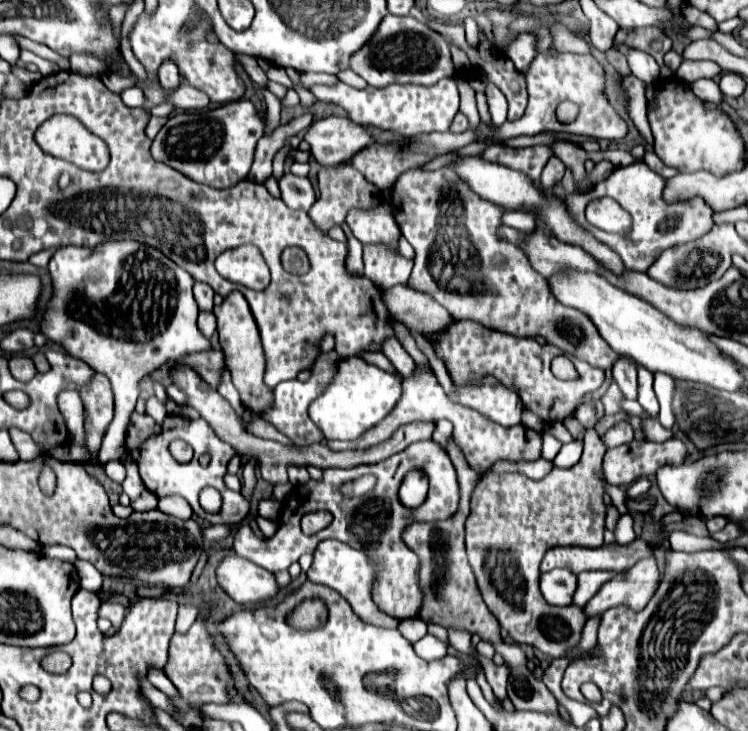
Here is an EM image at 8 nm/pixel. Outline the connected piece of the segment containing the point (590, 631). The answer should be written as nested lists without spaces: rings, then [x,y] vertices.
[[[600,615],[588,619],[582,631],[579,649],[587,650],[596,645],[600,619]]]

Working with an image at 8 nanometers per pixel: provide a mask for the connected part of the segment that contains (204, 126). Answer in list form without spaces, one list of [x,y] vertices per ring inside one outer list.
[[[240,99],[206,113],[182,113],[170,117],[152,141],[152,157],[196,183],[228,189],[248,177],[254,163],[256,143],[262,135],[264,119],[250,101]]]

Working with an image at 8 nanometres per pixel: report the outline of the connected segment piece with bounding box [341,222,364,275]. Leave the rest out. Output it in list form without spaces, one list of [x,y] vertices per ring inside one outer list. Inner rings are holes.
[[[344,222],[341,225],[346,237],[350,239],[350,248],[348,257],[346,259],[346,268],[349,273],[353,275],[363,275],[364,263],[363,263],[363,246],[362,244],[352,235],[348,225]]]

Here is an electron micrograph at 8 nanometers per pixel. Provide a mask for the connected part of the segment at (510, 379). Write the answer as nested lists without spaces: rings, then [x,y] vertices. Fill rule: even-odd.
[[[460,319],[452,321],[446,329],[432,333],[428,337],[432,343],[434,355],[446,365],[446,371],[454,385],[468,385],[468,381],[480,381],[480,377],[494,377],[500,381],[506,389],[514,391],[520,399],[526,411],[538,415],[544,423],[564,423],[566,419],[574,417],[576,409],[582,405],[582,393],[590,393],[598,389],[606,375],[602,369],[596,369],[578,357],[572,357],[572,353],[566,353],[580,379],[578,381],[560,381],[550,371],[550,361],[554,355],[564,353],[562,349],[556,349],[554,345],[540,345],[536,339],[528,337],[512,337],[508,333],[500,333],[496,329],[488,329],[484,325],[478,325],[476,321]]]

